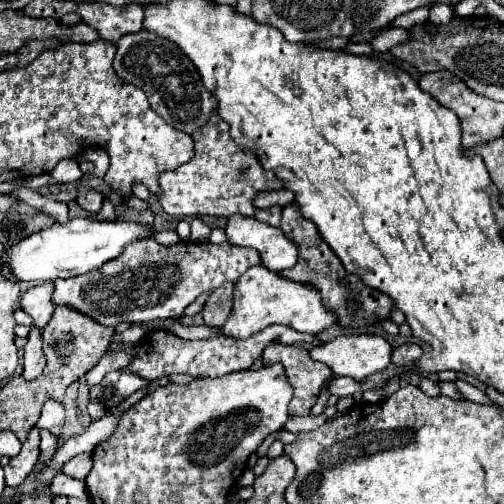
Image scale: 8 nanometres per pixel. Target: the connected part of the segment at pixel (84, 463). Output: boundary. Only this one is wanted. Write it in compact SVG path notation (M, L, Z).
M81 453L81 455L77 455L77 457L73 457L71 461L65 463L63 473L73 477L73 479L85 481L89 471L91 471L91 463L93 463L93 453Z

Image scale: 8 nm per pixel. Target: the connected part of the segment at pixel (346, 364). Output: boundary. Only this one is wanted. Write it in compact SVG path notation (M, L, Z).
M359 333L343 335L343 337L329 341L329 343L313 347L309 351L309 355L317 361L327 363L331 367L333 375L353 377L357 381L363 381L379 371L385 371L391 365L391 345L383 337L377 337L377 335L359 335Z

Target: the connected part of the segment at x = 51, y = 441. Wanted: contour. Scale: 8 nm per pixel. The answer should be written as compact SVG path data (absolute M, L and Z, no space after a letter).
M39 429L39 433L41 439L39 460L48 463L55 453L56 440L54 436L49 436L50 433L45 429Z

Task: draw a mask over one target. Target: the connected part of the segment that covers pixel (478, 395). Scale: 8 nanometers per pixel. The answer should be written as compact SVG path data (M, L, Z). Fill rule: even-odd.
M456 380L454 383L466 400L487 405L495 404L492 401L489 401L489 397L487 397L483 391L472 386L471 384L463 380Z

